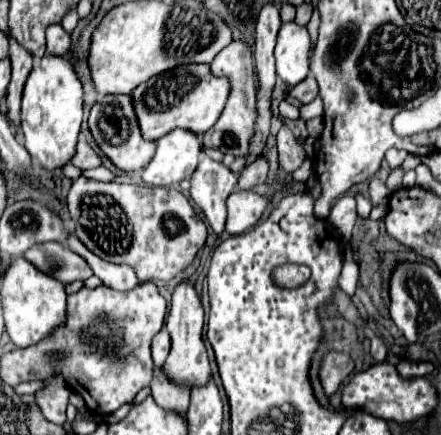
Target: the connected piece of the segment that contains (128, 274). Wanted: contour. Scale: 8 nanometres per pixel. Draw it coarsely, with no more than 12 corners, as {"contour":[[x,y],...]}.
{"contour":[[72,232],[68,248],[78,252],[92,272],[114,290],[132,290],[138,278],[130,266],[94,256]]}

